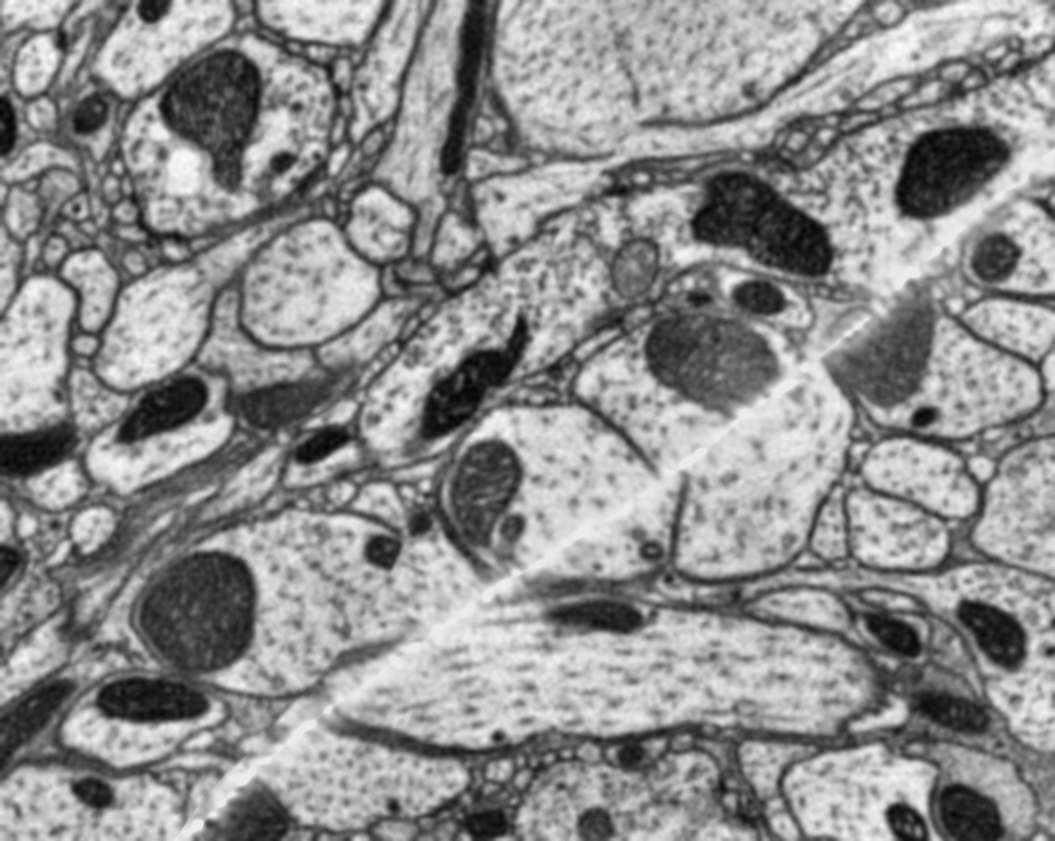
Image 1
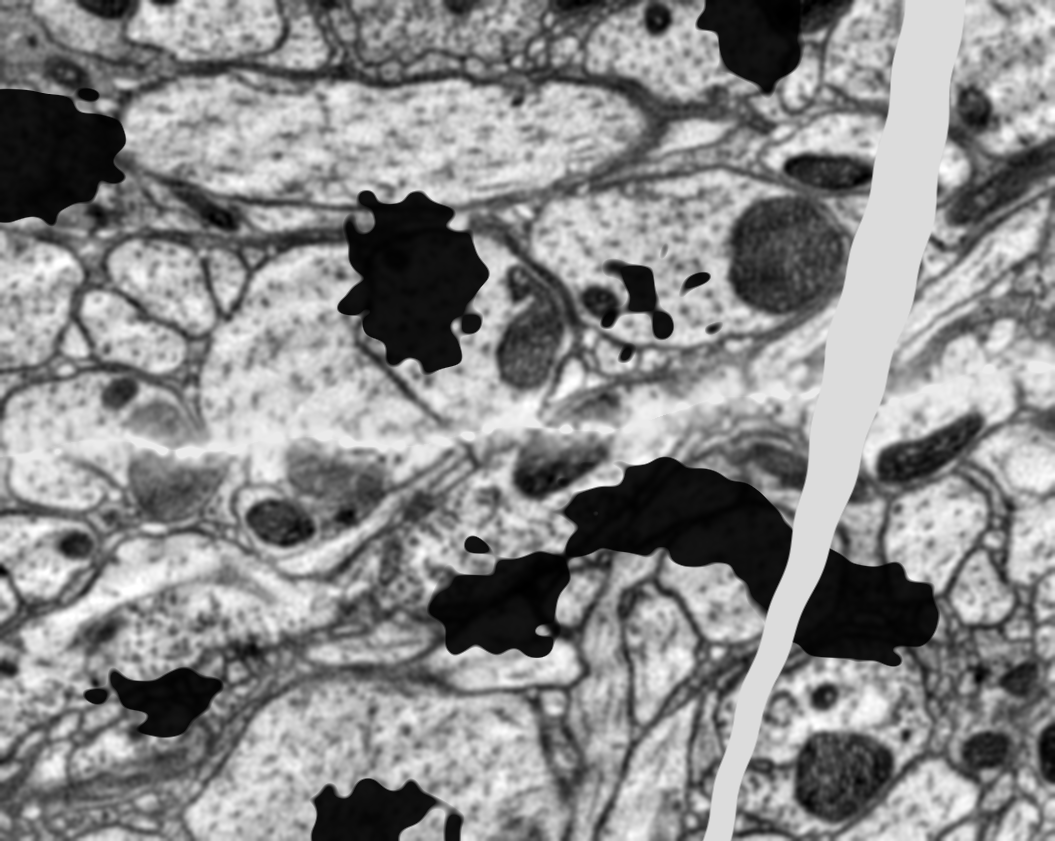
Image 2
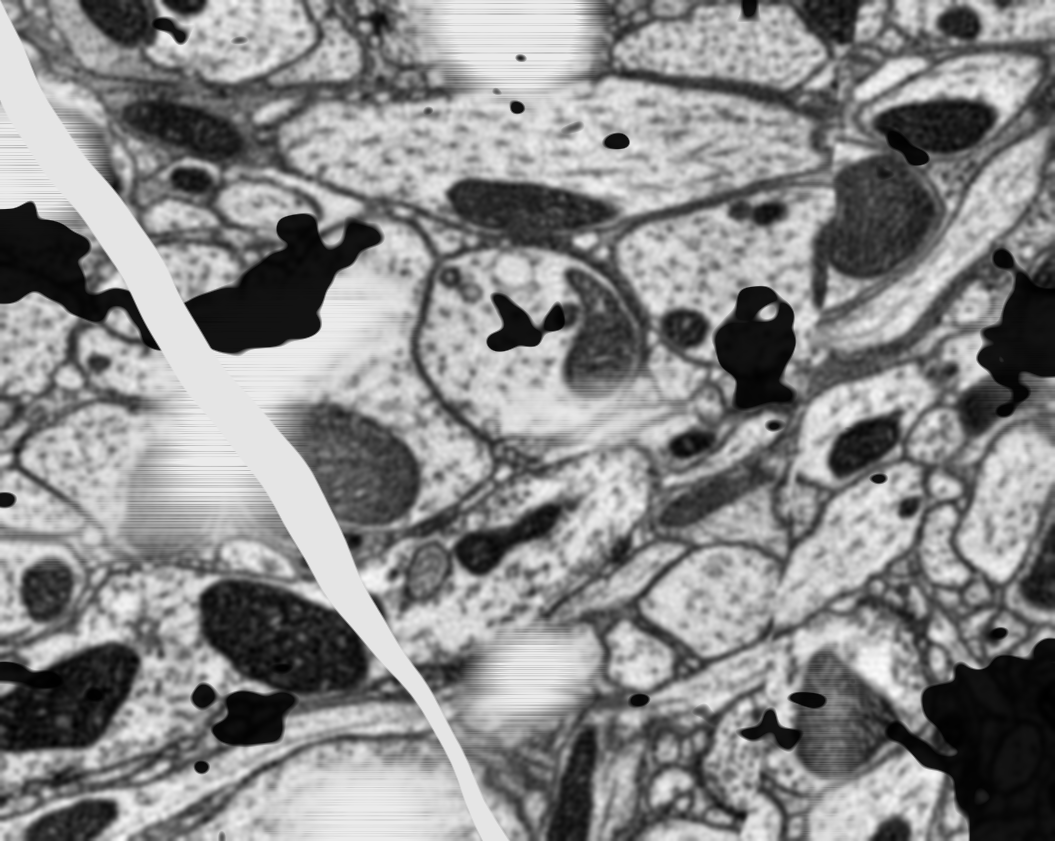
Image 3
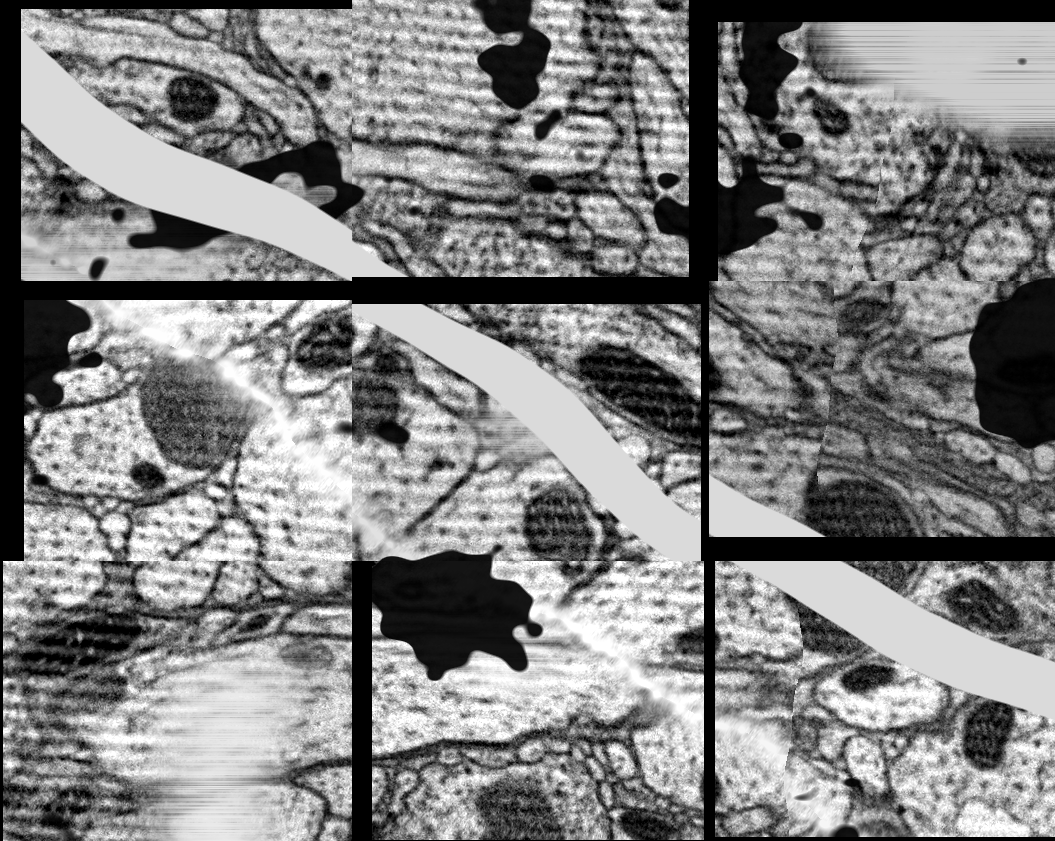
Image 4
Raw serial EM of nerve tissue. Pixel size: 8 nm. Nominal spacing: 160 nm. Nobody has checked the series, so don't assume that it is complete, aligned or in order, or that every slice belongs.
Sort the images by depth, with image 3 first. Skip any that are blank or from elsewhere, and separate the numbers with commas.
3, 1, 2, 4

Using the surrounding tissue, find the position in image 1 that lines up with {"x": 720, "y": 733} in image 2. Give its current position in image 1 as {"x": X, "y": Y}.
{"x": 307, "y": 132}

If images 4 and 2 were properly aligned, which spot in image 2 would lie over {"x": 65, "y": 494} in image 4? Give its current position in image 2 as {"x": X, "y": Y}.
{"x": 31, "y": 379}

